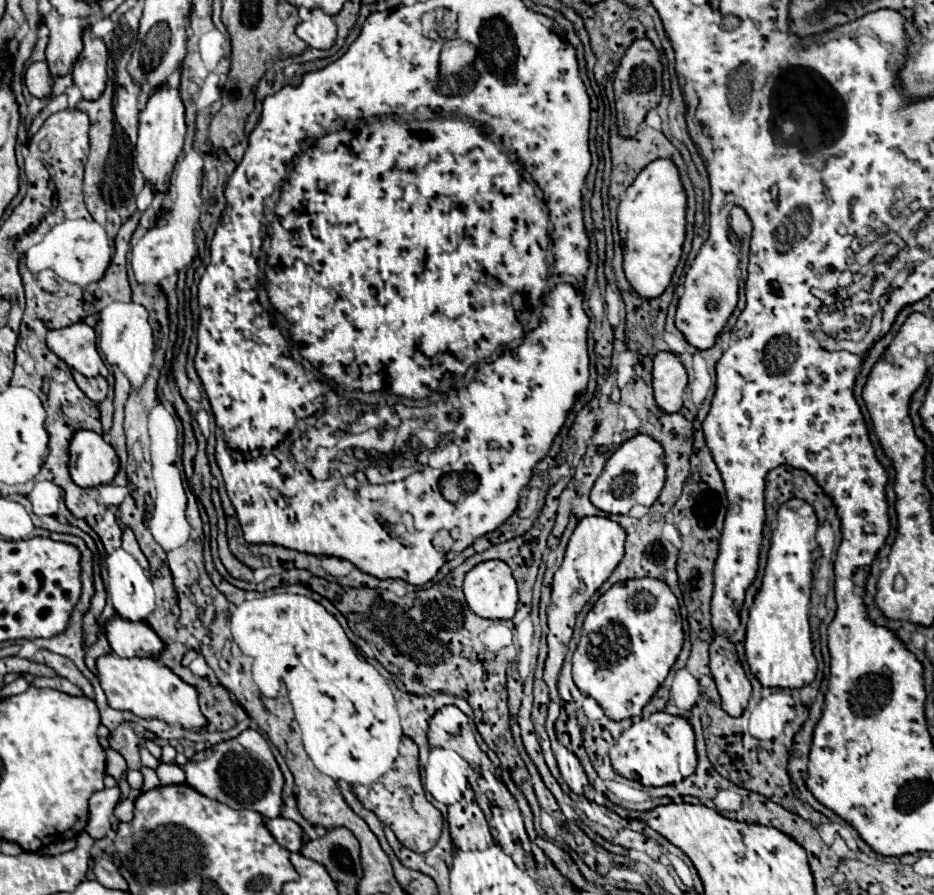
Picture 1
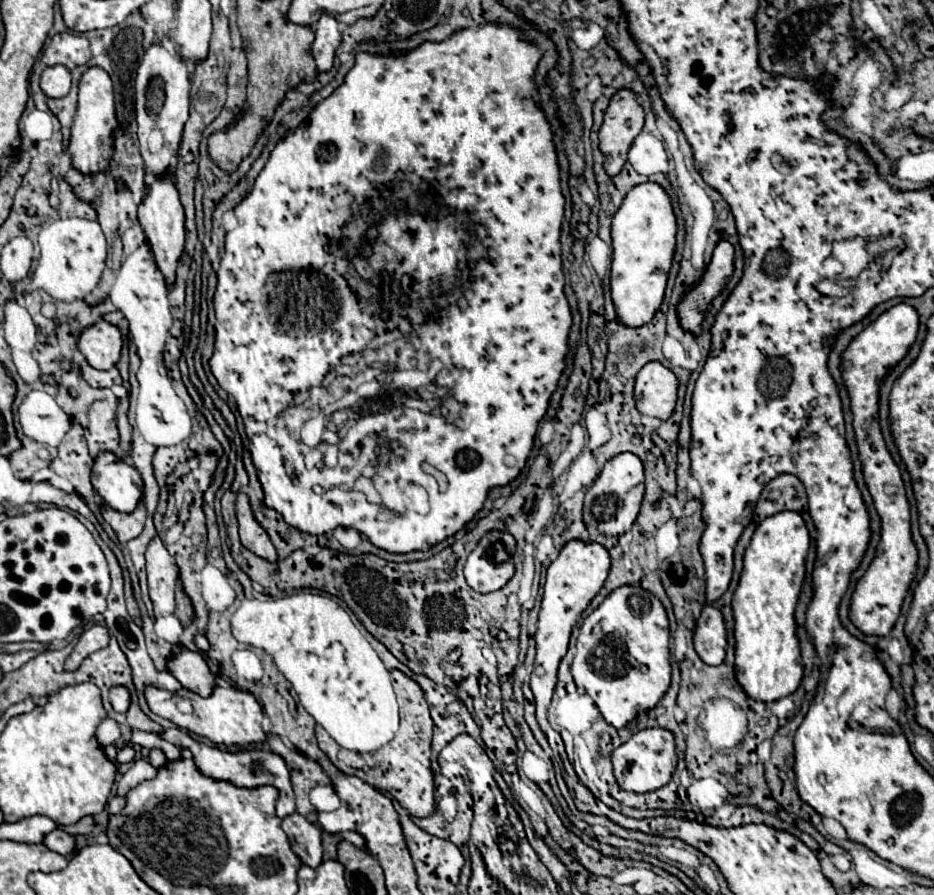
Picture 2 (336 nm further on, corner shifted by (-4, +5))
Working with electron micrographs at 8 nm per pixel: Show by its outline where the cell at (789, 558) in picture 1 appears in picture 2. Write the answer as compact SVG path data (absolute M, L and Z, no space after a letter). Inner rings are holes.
M797 511L771 515L757 529L745 551L743 573L733 595L735 615L735 669L737 681L757 701L777 701L795 693L803 677L795 607L805 581L805 557L811 545L809 531Z

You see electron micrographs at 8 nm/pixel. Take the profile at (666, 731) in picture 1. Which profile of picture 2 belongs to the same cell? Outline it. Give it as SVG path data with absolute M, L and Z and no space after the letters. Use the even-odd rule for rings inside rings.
M649 727L643 731L637 731L631 735L631 739L623 745L619 745L613 755L613 771L617 777L617 783L625 791L635 793L647 793L655 791L671 781L671 775L677 767L677 749L675 749L675 735L663 727Z

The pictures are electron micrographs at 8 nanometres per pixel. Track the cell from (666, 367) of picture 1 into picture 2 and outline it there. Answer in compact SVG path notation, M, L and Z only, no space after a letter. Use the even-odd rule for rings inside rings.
M649 361L635 381L635 401L643 415L669 419L677 401L679 381L675 373L659 361Z

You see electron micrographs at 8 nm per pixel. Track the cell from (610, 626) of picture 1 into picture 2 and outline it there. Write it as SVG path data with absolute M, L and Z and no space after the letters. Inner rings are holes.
M623 585L611 591L605 601L583 621L579 639L577 639L577 655L571 667L575 685L585 689L595 705L599 707L603 719L613 727L623 727L631 719L635 719L641 711L653 709L659 699L669 689L671 679L671 663L669 663L669 619L661 601L635 585ZM645 665L647 671L643 673L639 667Z

